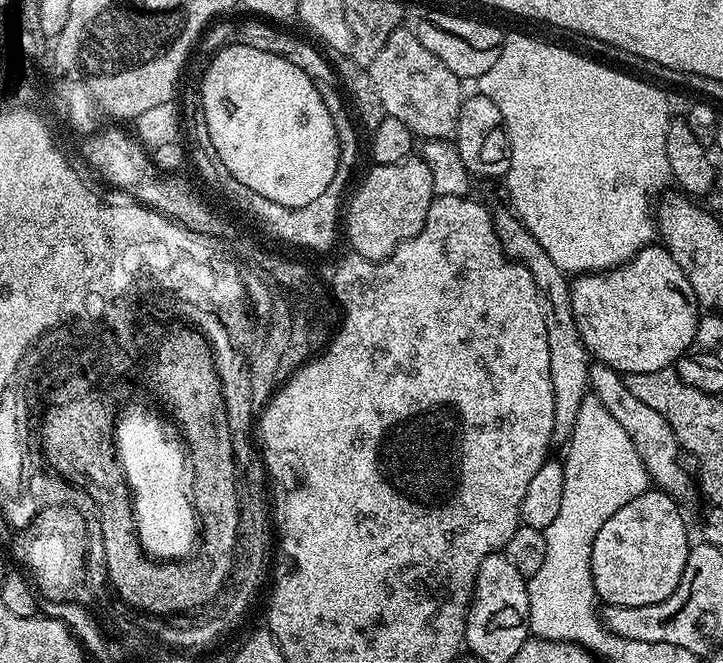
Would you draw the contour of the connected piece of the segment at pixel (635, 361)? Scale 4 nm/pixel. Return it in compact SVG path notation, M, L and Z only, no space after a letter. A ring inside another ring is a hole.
M656 242L646 245L619 268L573 279L568 294L589 357L621 374L673 367L694 342L701 317L682 266Z

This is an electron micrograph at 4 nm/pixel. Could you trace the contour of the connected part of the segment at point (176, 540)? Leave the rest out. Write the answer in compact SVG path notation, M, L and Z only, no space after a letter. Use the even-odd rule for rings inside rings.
M146 405L135 407L134 416L120 418L114 433L116 441L117 463L123 470L124 479L132 495L133 516L136 522L136 532L145 553L153 559L174 562L190 556L199 541L199 517L192 504L191 473L188 454L177 432L177 429L167 420L162 420L159 411Z

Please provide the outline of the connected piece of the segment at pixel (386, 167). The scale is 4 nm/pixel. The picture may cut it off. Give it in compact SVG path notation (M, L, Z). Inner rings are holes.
M411 156L400 163L373 165L370 170L349 206L347 203L344 212L344 234L346 232L348 242L352 246L351 251L355 255L371 260L384 260L399 244L421 232L422 226L425 225L426 214L429 213L429 207L436 195L430 168L421 157Z

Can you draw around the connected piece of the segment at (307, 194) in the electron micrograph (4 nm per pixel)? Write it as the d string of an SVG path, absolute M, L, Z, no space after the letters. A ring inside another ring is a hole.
M227 44L219 52L211 57L212 61L208 64L208 69L204 72L204 77L200 80L200 104L199 111L204 113L206 130L222 166L237 180L242 182L242 186L250 186L250 190L268 198L278 206L302 207L307 203L314 202L330 182L334 182L334 174L338 170L340 161L340 143L338 134L334 130L334 118L330 118L330 110L326 110L326 102L322 102L322 94L318 94L318 86L306 74L306 70L298 70L294 62L286 62L278 54L270 54L266 50L254 50L254 46L242 46L241 44Z

